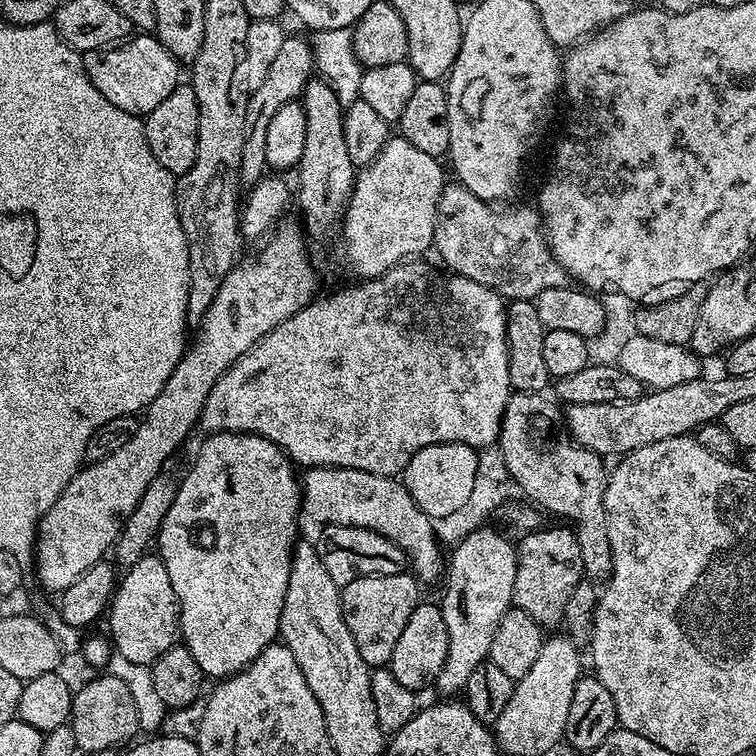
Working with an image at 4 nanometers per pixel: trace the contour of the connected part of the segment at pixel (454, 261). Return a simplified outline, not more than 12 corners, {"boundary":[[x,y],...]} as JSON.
{"boundary":[[445,183],[432,239],[449,273],[508,302],[569,287],[539,211]]}

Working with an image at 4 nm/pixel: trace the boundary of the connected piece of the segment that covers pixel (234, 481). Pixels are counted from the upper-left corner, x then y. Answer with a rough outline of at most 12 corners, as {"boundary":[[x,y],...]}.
{"boundary":[[213,432],[158,555],[205,677],[280,634],[302,480]]}

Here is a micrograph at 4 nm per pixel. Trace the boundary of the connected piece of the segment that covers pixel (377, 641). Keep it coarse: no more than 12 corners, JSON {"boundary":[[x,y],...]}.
{"boundary":[[407,571],[354,578],[340,605],[358,654],[385,667],[421,603]]}

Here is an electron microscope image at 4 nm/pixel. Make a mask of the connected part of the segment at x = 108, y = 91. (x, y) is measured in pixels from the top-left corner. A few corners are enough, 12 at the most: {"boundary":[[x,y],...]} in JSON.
{"boundary":[[152,34],[83,53],[98,94],[145,117],[181,83]]}

